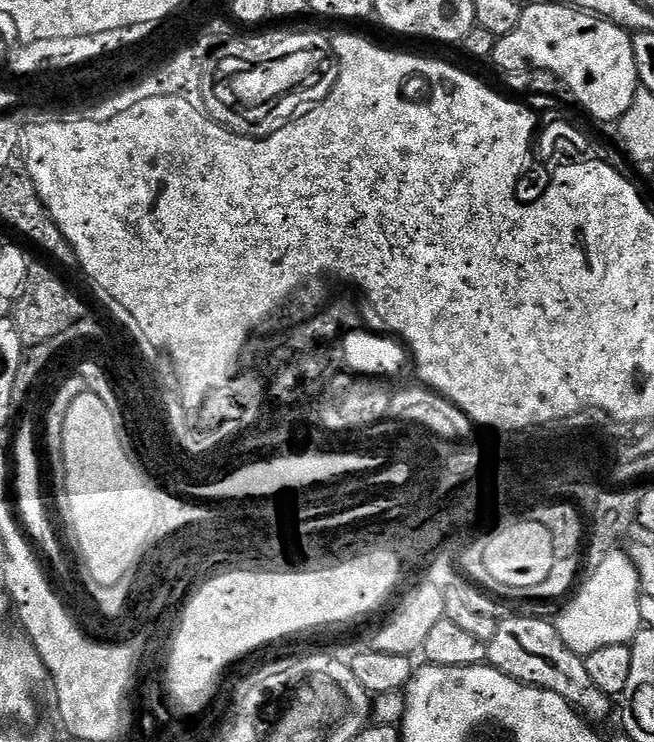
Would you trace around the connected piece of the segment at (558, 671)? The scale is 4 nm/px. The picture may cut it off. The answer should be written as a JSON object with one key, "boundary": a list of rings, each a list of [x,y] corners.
{"boundary":[[[514,616],[497,623],[494,638],[487,641],[487,663],[508,677],[523,684],[550,690],[575,708],[585,720],[604,720],[612,712],[613,697],[594,686],[590,674],[586,674],[584,657],[577,656],[562,642],[555,623],[551,619],[539,620],[536,616]]]}

